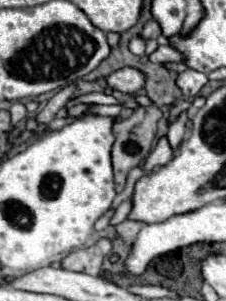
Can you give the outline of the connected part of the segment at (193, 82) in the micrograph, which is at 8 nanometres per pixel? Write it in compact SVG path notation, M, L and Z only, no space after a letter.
M185 69L183 73L177 73L177 79L175 79L177 87L181 89L181 93L183 93L187 99L195 97L195 95L199 93L199 89L201 89L207 81L209 81L209 79L207 79L205 73L193 71L193 69Z

